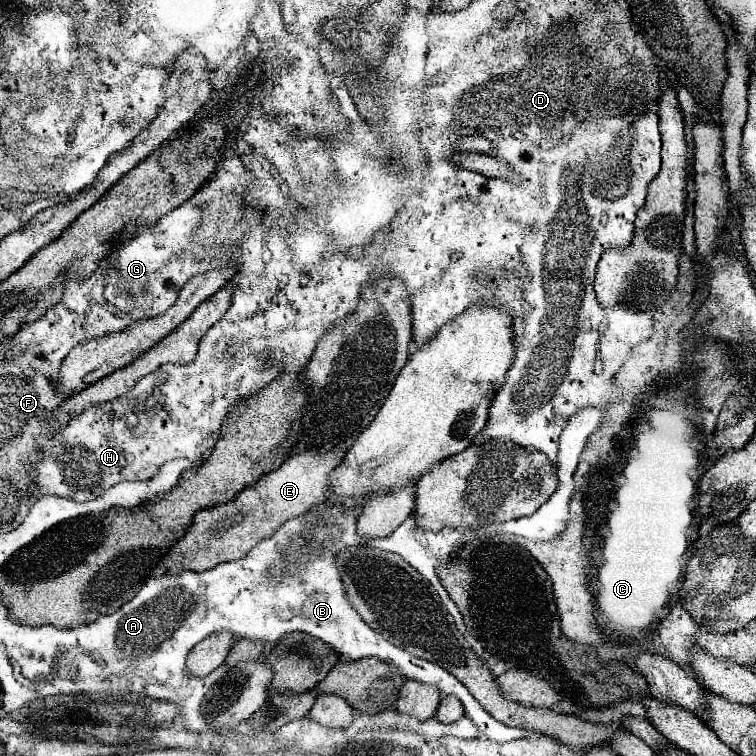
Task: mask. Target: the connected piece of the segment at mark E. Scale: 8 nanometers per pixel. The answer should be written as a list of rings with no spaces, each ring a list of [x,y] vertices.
[[[339,445],[329,451],[301,451],[285,465],[281,465],[281,469],[265,475],[263,479],[259,479],[259,483],[243,489],[237,499],[197,513],[189,531],[171,547],[171,551],[161,559],[161,563],[171,575],[177,575],[183,569],[207,571],[219,563],[245,557],[257,543],[271,537],[285,521],[301,517],[317,505],[327,503],[331,471],[341,465],[343,459],[345,449],[341,449]]]

